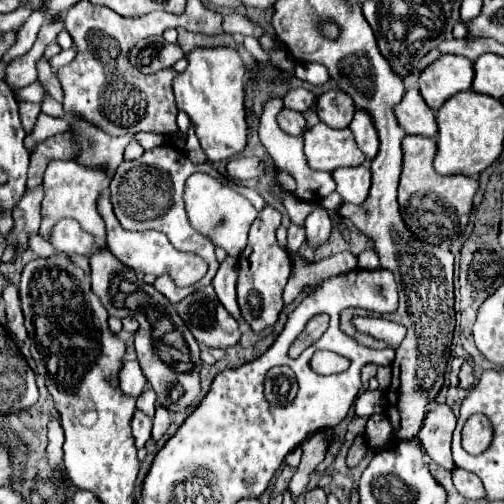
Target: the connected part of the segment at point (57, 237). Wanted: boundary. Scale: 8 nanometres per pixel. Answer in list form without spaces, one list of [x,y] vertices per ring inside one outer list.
[[[64,218],[52,228],[50,244],[64,254],[88,256],[94,248],[94,236],[88,234],[86,230],[82,230],[82,226],[76,220]]]

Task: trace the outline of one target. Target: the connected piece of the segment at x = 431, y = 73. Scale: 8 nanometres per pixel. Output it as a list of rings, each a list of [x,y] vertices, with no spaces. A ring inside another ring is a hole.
[[[444,54],[420,74],[420,94],[436,112],[450,96],[460,90],[470,90],[474,64],[456,54]]]

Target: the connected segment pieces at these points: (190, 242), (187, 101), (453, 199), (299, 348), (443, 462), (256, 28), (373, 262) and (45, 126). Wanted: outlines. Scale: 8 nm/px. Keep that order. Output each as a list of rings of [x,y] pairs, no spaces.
[[[162,144],[152,150],[146,150],[138,160],[128,160],[118,166],[118,170],[112,176],[110,190],[112,190],[112,206],[114,214],[120,220],[124,230],[158,230],[168,236],[168,240],[176,246],[176,250],[196,254],[208,262],[208,274],[194,286],[190,288],[178,288],[170,276],[160,276],[158,282],[154,282],[156,290],[162,292],[172,304],[178,304],[184,300],[190,292],[204,288],[212,282],[216,270],[218,270],[218,260],[212,250],[212,242],[206,240],[206,236],[198,234],[188,220],[188,214],[184,210],[184,182],[190,174],[194,172],[206,172],[212,176],[222,176],[210,162],[204,164],[194,164],[184,150],[178,150],[174,144]]]
[[[220,46],[220,48],[194,48],[188,56],[188,68],[178,74],[172,82],[172,90],[176,96],[178,110],[184,110],[190,120],[196,124],[196,136],[202,144],[204,154],[208,160],[230,160],[232,156],[240,154],[246,148],[248,138],[248,124],[246,124],[246,110],[244,110],[244,62],[236,48]]]
[[[406,136],[402,140],[404,150],[404,170],[400,176],[398,202],[402,220],[410,226],[410,232],[426,242],[426,244],[442,244],[452,242],[464,234],[468,226],[468,218],[474,206],[474,196],[478,192],[478,180],[472,176],[440,176],[434,172],[434,156],[436,156],[436,140],[422,136]]]
[[[314,316],[306,328],[300,332],[300,336],[294,340],[294,344],[290,346],[288,351],[289,356],[298,358],[308,346],[312,346],[328,328],[328,316]]]
[[[430,402],[424,426],[420,430],[420,444],[424,446],[426,454],[440,466],[454,470],[454,462],[450,456],[450,440],[456,428],[456,416],[448,404]]]
[[[232,12],[228,16],[224,16],[224,30],[228,34],[240,32],[240,34],[254,34],[254,38],[260,38],[264,34],[262,24],[252,22],[248,16],[240,14],[240,12]]]
[[[368,248],[358,256],[358,268],[364,268],[364,270],[378,270],[380,268],[378,254],[374,252],[374,248]]]
[[[40,114],[32,134],[28,134],[24,138],[24,146],[26,146],[28,152],[34,152],[34,146],[38,146],[40,142],[44,142],[46,138],[50,138],[54,134],[64,134],[66,130],[68,130],[68,120],[66,118],[52,118],[52,116]]]

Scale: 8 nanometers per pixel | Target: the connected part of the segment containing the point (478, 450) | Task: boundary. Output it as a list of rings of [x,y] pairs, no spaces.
[[[474,414],[462,428],[462,448],[468,454],[482,454],[494,438],[494,428],[490,420],[482,414]]]

